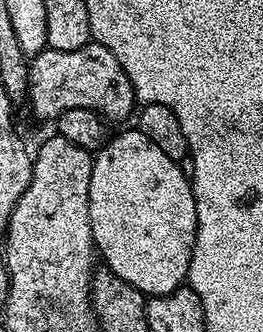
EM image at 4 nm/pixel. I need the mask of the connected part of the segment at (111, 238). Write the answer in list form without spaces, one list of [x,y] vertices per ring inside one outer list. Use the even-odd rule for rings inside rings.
[[[139,129],[125,131],[122,135],[115,134],[96,152],[93,160],[93,172],[91,173],[91,189],[89,190],[89,220],[93,230],[93,242],[96,250],[105,258],[104,266],[108,270],[117,274],[123,281],[127,281],[135,290],[140,291],[146,297],[155,295],[166,295],[171,293],[176,287],[182,286],[189,278],[189,266],[191,265],[191,253],[195,245],[197,236],[197,214],[195,213],[195,197],[193,196],[193,184],[190,176],[181,168],[182,164],[176,159],[167,157],[167,153],[162,153],[155,146],[155,141],[147,137]]]

